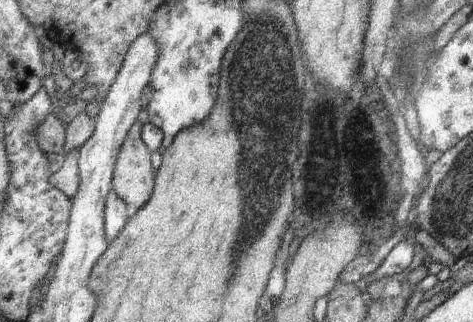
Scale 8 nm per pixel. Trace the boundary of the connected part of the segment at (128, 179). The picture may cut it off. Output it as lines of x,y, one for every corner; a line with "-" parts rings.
134,122
118,152
111,185
118,198
128,206
130,212
140,210
152,194
155,169
150,163
153,153
141,137
143,123

